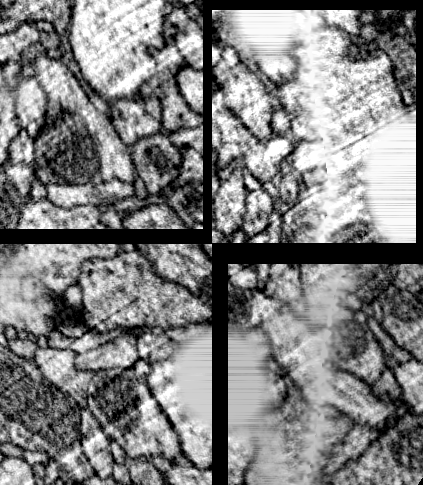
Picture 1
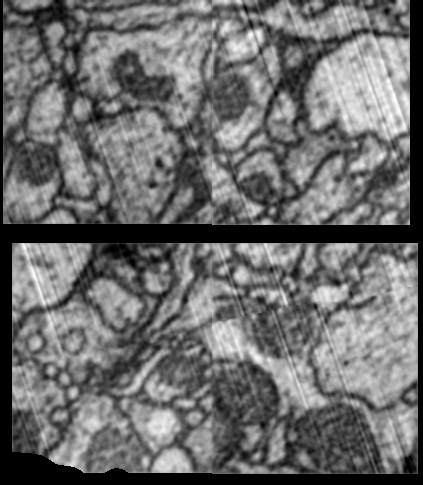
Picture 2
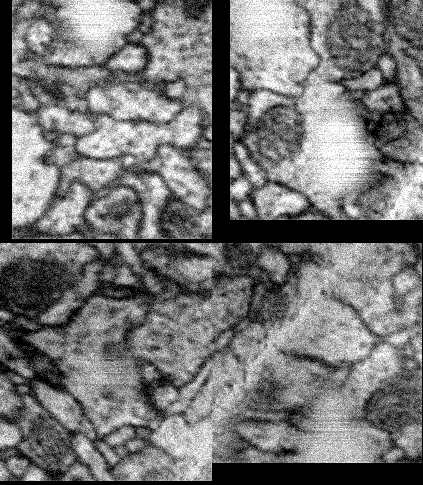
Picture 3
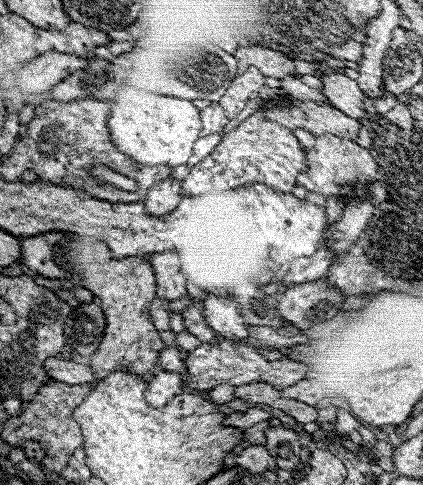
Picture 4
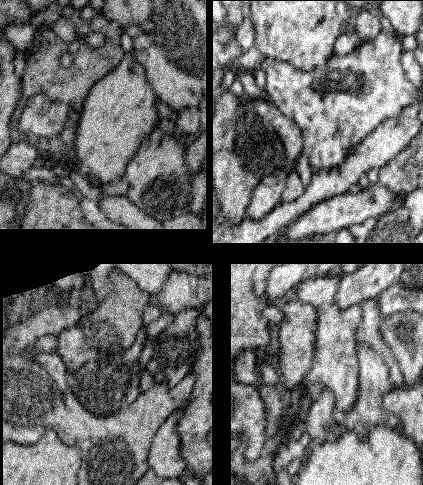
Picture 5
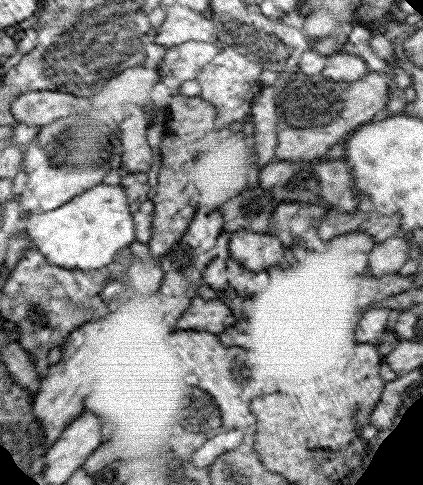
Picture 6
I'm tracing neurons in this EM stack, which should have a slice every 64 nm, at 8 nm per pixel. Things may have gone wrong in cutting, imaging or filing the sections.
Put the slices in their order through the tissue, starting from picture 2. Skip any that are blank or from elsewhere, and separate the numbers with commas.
2, 5, 3, 1, 6, 4

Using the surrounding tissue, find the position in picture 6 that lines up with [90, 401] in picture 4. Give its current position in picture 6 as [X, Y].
[263, 444]

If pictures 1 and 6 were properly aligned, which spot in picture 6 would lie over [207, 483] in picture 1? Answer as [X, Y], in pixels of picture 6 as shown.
[3, 227]

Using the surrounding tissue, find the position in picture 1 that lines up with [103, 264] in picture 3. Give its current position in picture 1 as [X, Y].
[124, 194]

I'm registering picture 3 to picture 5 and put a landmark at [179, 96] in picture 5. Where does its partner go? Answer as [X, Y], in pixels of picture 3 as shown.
[349, 395]

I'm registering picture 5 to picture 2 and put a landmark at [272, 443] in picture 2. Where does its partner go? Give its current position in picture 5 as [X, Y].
[52, 356]

